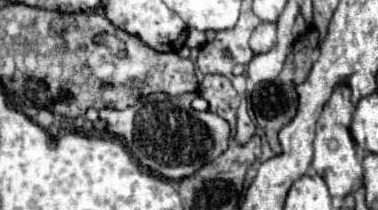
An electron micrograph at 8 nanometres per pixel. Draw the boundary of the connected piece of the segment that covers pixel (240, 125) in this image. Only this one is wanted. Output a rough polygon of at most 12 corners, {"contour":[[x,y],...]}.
{"contour":[[245,100],[237,109],[235,141],[245,145],[256,125],[247,112]]}

